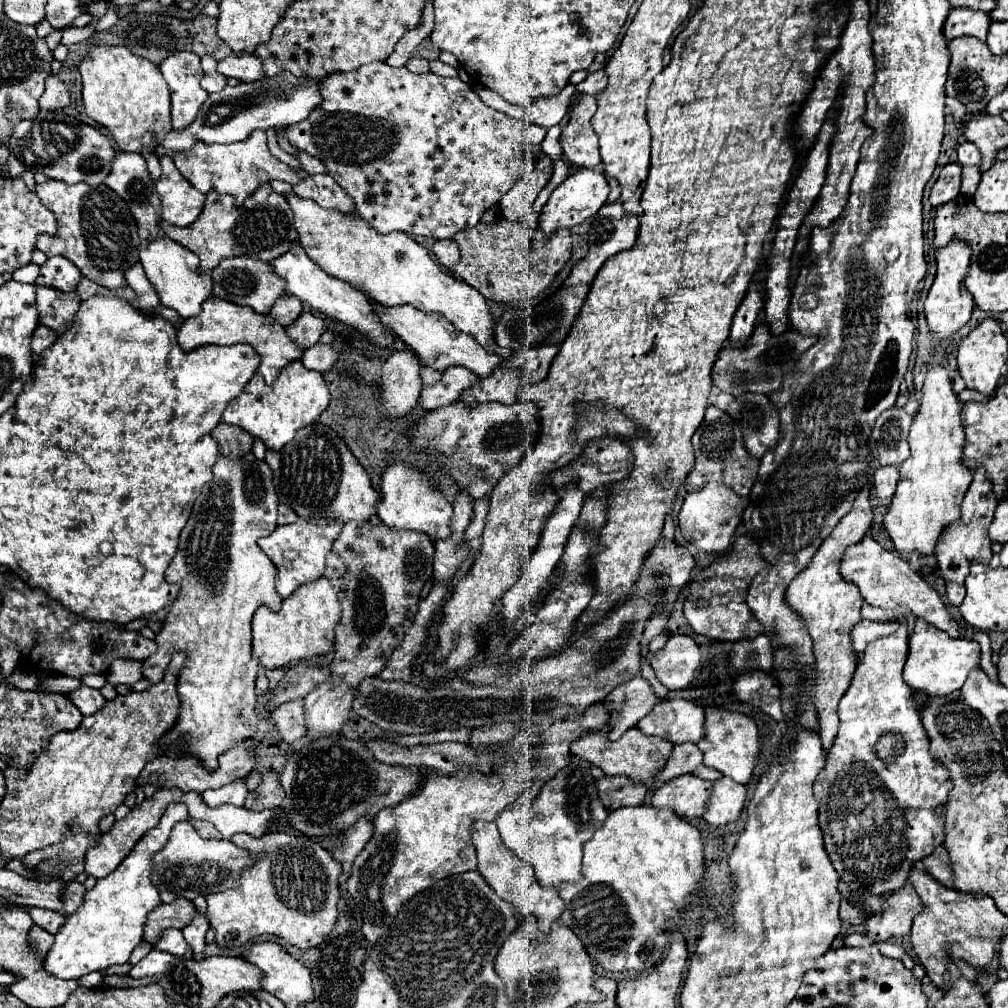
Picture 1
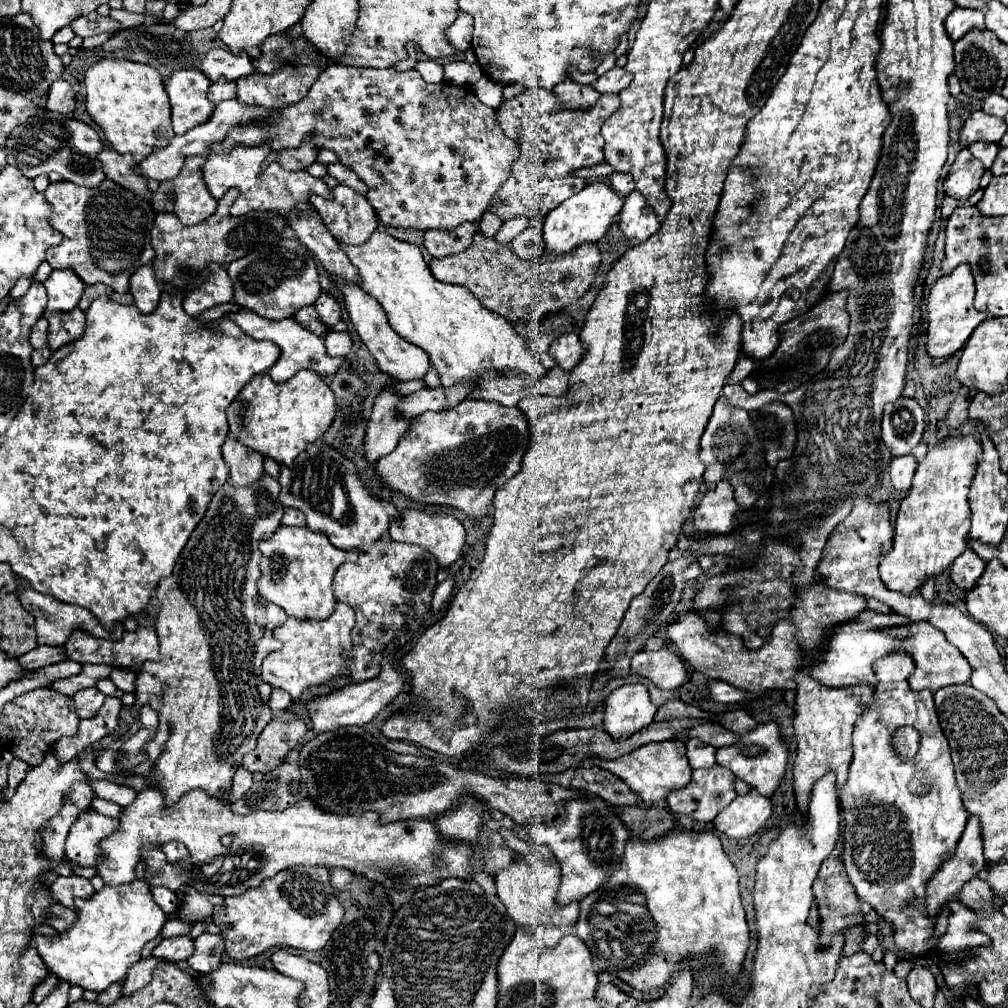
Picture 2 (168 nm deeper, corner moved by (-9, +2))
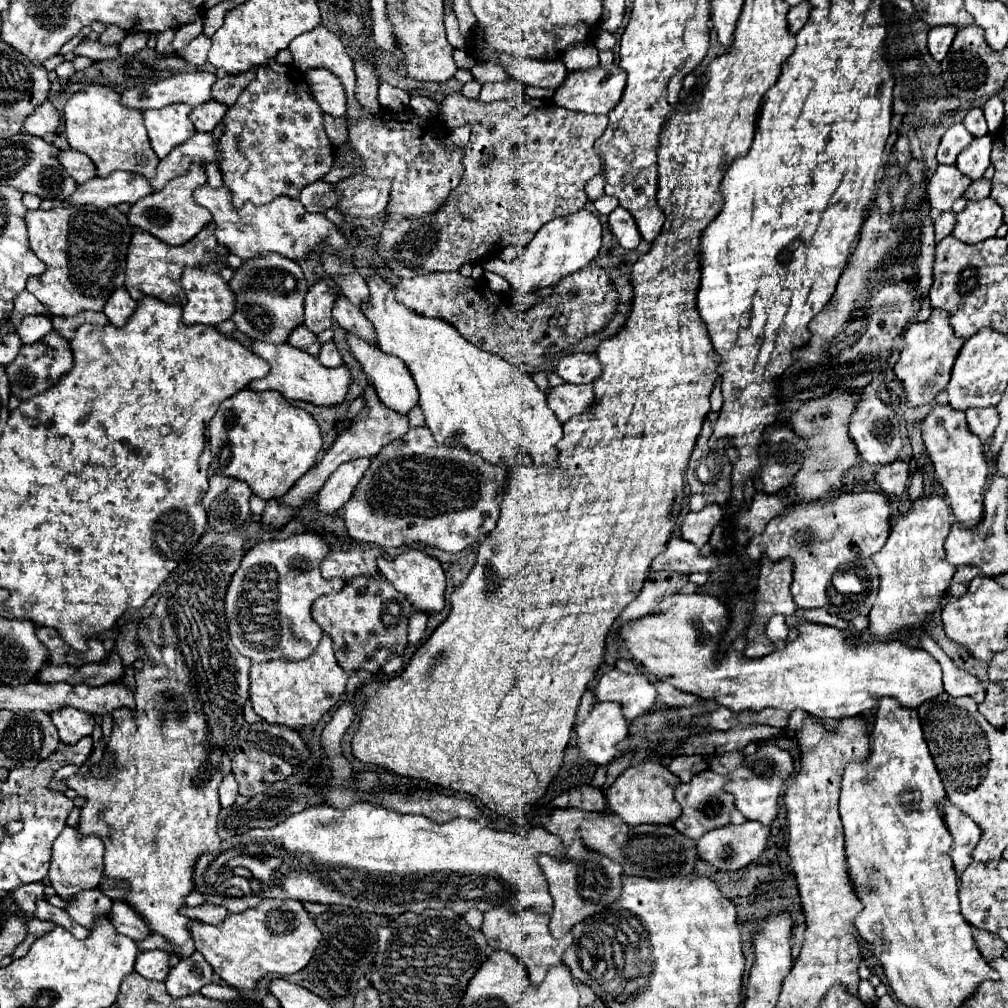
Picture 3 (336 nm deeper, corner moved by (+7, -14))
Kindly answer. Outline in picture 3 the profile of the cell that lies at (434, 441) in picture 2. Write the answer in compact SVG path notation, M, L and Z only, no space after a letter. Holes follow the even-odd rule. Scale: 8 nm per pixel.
M426 426L412 428L406 436L384 446L380 454L372 458L372 464L360 480L356 492L352 492L350 500L344 504L344 522L348 536L354 542L376 544L382 548L398 548L420 542L446 552L462 552L470 544L484 540L484 536L496 526L500 516L498 490L502 488L504 480L506 472L502 470L502 466L490 466L480 456L466 452L456 444L436 444Z

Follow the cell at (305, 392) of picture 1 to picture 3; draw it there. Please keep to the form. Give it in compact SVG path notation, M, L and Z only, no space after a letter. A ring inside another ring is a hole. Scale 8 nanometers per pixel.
M240 390L232 398L224 400L216 412L216 416L208 424L208 444L212 450L212 464L210 474L222 474L228 478L242 480L250 486L252 494L256 494L262 500L272 500L278 496L284 496L292 484L304 476L314 464L316 454L322 446L322 436L316 420L300 410L294 408L288 400L284 400L278 392L252 392L252 390Z

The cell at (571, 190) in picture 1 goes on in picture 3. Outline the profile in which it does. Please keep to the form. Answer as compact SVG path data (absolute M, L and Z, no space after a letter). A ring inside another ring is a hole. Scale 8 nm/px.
M582 210L564 218L554 218L548 224L544 224L536 232L534 240L524 248L524 252L514 262L502 262L500 258L492 258L482 266L484 270L492 270L500 274L514 292L530 294L532 290L554 286L564 276L590 264L596 258L600 244L602 244L602 224L598 216L588 210Z

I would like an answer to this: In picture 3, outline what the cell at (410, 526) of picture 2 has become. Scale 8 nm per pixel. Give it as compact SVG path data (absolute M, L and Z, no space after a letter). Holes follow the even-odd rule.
M406 550L404 554L396 556L394 560L386 560L380 558L378 560L378 570L380 574L404 596L408 596L410 604L426 614L438 614L444 610L446 602L444 602L444 590L446 590L446 576L444 570L440 566L438 560L426 556L420 550Z

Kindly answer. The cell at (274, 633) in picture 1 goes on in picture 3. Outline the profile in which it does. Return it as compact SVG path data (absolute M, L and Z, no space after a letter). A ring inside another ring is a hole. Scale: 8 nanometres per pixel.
M322 636L314 654L306 660L274 660L254 664L250 670L250 700L254 712L268 724L284 724L294 730L316 724L344 694L348 674L338 666L332 650L332 638Z

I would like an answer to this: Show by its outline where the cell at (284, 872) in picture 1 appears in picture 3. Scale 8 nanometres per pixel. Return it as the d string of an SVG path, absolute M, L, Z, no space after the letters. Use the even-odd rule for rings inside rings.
M262 900L256 908L230 914L216 926L194 922L190 932L196 950L204 954L214 972L238 990L256 990L266 974L300 972L314 956L322 938L322 932L298 900Z

